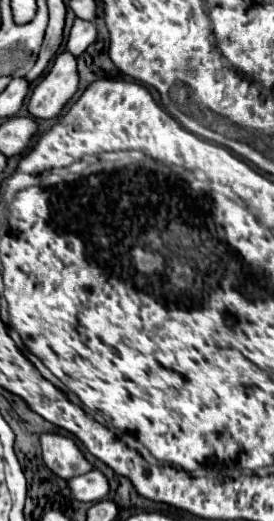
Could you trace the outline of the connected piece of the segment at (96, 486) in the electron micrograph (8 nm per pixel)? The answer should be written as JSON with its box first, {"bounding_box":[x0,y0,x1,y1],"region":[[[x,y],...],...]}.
{"bounding_box":[68,471,110,503],"region":[[[88,471],[84,475],[72,477],[72,481],[68,481],[68,487],[76,501],[86,501],[86,503],[104,499],[110,489],[106,477],[100,471]]]}

